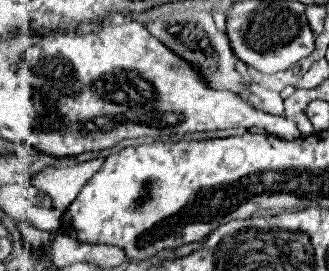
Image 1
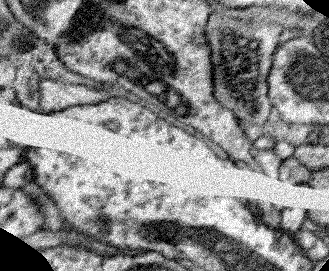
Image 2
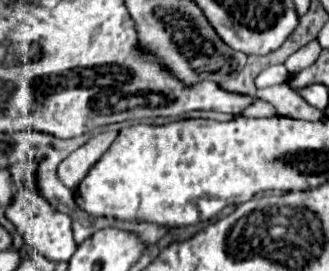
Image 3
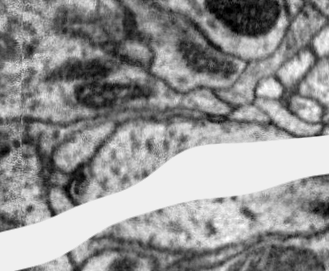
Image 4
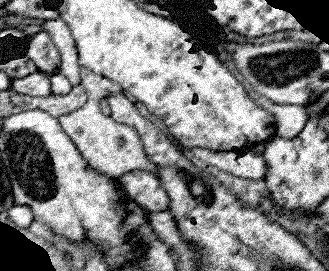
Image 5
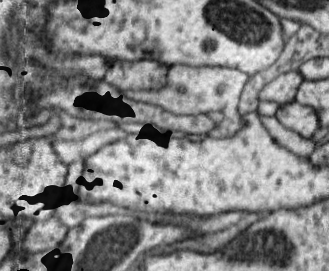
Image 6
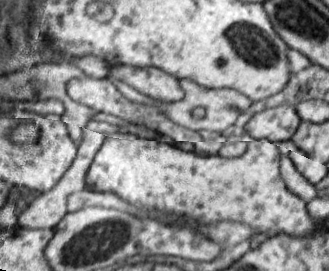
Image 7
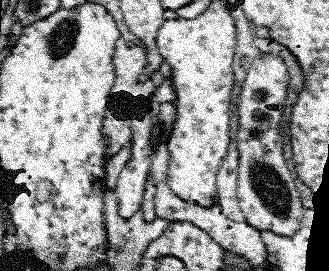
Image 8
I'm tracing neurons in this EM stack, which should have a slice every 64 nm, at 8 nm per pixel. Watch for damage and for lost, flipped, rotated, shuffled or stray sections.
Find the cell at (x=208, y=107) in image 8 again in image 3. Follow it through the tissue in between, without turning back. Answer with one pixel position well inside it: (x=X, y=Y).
(x=178, y=175)

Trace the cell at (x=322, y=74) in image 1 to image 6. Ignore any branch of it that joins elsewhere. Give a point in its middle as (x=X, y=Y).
(x=284, y=90)

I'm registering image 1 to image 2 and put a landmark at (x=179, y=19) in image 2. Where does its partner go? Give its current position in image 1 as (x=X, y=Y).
(x=115, y=39)

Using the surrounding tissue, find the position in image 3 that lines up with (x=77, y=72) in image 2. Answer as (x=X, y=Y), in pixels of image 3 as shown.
(x=70, y=141)

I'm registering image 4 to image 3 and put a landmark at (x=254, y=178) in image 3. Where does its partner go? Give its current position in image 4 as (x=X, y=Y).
(x=257, y=220)

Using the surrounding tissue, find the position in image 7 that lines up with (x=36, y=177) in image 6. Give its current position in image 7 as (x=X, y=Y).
(x=43, y=155)

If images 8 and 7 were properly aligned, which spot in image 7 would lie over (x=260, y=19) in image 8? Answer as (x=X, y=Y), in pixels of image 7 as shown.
(x=270, y=248)

